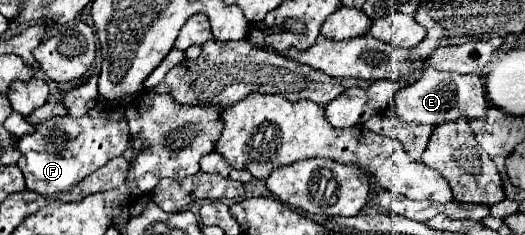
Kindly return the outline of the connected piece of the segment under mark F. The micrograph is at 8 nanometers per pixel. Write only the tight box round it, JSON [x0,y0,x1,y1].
[17,105,131,197]

